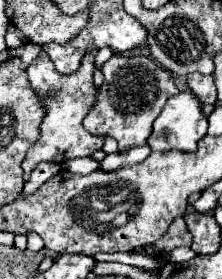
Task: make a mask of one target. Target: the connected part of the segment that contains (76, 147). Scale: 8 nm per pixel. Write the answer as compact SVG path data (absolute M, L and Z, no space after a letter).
M90 49L82 57L78 71L72 75L58 73L46 53L40 53L36 57L36 61L28 67L28 79L30 79L32 87L40 93L44 107L48 107L48 117L44 117L44 127L40 127L42 129L40 141L36 141L36 145L32 149L28 149L28 155L22 161L22 167L26 173L32 173L36 169L36 165L40 165L44 161L64 163L64 161L76 159L76 157L90 157L94 151L98 151L104 145L106 137L92 135L82 125L84 117L92 111L92 105L96 103L96 95L98 95L98 89L96 89L94 77L92 77L96 53L98 53L98 49Z

